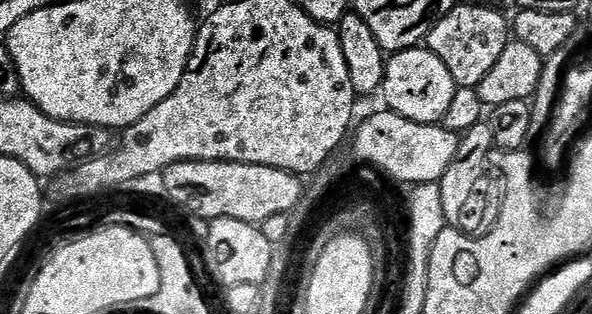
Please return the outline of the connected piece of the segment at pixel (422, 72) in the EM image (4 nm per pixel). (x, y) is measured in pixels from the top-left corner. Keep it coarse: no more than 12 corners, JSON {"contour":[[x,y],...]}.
{"contour":[[430,49],[387,59],[382,95],[406,120],[439,123],[457,89]]}

